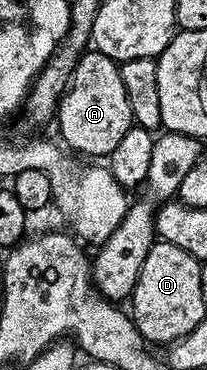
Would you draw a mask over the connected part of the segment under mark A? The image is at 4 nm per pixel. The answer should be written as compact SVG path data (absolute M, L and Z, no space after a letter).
M87 49L74 65L70 84L62 99L58 101L56 123L62 133L61 141L71 151L79 150L82 154L91 154L91 159L105 159L120 144L124 132L134 125L132 104L128 104L128 92L120 81L119 63L113 62L98 50Z

